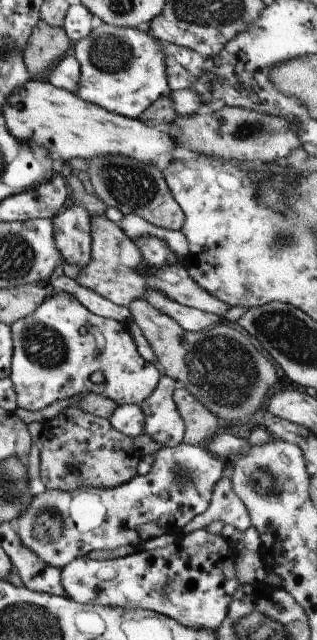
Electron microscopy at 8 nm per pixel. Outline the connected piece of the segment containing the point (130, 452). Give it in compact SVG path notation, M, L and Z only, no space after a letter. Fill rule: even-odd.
M78 405L65 408L51 420L42 423L43 448L41 450L41 471L39 476L46 488L61 491L75 491L81 486L99 486L99 488L114 488L126 484L138 473L137 468L143 455L134 445L133 438L118 432L109 423L109 419L93 416L83 412Z

